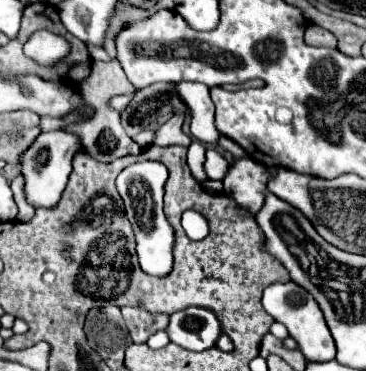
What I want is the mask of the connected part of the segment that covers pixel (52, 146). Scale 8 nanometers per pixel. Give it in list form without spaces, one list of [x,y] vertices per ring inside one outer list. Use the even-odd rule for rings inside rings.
[[[63,129],[41,133],[35,139],[35,143],[25,151],[25,155],[21,157],[21,171],[25,177],[27,201],[33,207],[53,207],[59,201],[59,197],[67,185],[69,173],[71,173],[73,155],[77,155],[79,151],[83,151],[79,137],[75,133],[63,131]]]

